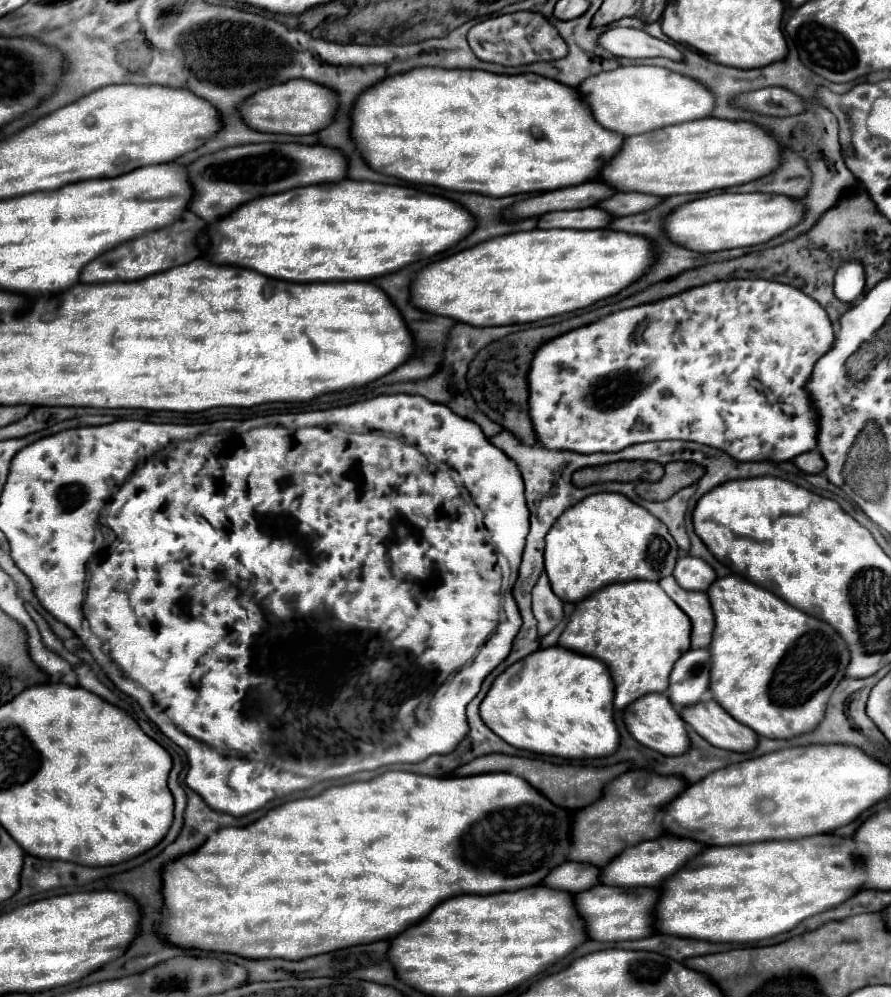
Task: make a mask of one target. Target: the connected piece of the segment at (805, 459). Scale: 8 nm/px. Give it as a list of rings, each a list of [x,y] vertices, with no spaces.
[[[816,449],[816,451],[808,451],[808,453],[798,455],[798,457],[794,459],[794,463],[796,463],[804,473],[812,473],[812,475],[822,473],[824,467],[826,467],[826,461],[822,459],[822,455],[820,455],[818,449]]]

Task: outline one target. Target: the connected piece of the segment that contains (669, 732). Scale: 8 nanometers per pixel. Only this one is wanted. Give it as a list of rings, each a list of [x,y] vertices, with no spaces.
[[[662,693],[644,695],[636,703],[628,705],[624,711],[624,719],[626,719],[626,725],[628,725],[628,729],[636,741],[640,741],[642,745],[646,745],[646,747],[650,747],[662,755],[674,757],[674,755],[686,753],[690,749],[690,737],[688,737],[688,729],[686,729],[684,719],[672,707],[670,699]]]

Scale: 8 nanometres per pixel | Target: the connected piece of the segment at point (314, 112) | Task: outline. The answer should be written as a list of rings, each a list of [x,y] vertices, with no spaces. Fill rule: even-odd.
[[[292,79],[280,85],[272,85],[256,91],[246,97],[238,111],[242,121],[260,133],[284,133],[284,135],[310,135],[318,133],[326,123],[330,123],[334,111],[338,107],[338,99],[334,99],[334,91],[328,87],[318,87],[316,83],[306,83],[306,79]]]

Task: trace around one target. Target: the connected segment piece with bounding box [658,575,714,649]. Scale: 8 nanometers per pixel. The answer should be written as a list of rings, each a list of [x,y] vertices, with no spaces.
[[[666,577],[658,581],[660,587],[666,591],[666,595],[690,617],[692,621],[692,647],[694,649],[706,649],[712,643],[714,633],[714,615],[706,593],[692,593],[674,581],[674,577]]]

